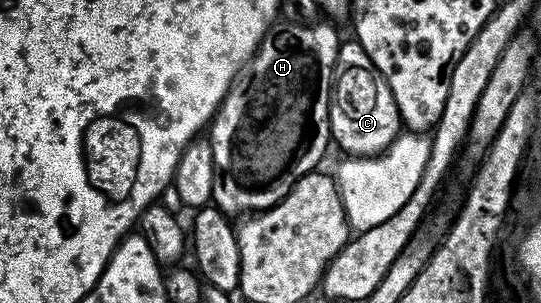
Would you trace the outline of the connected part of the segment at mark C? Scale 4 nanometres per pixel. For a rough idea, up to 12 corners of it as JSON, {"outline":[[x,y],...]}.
{"outline":[[340,43],[328,116],[335,145],[375,156],[401,133],[382,72]]}

